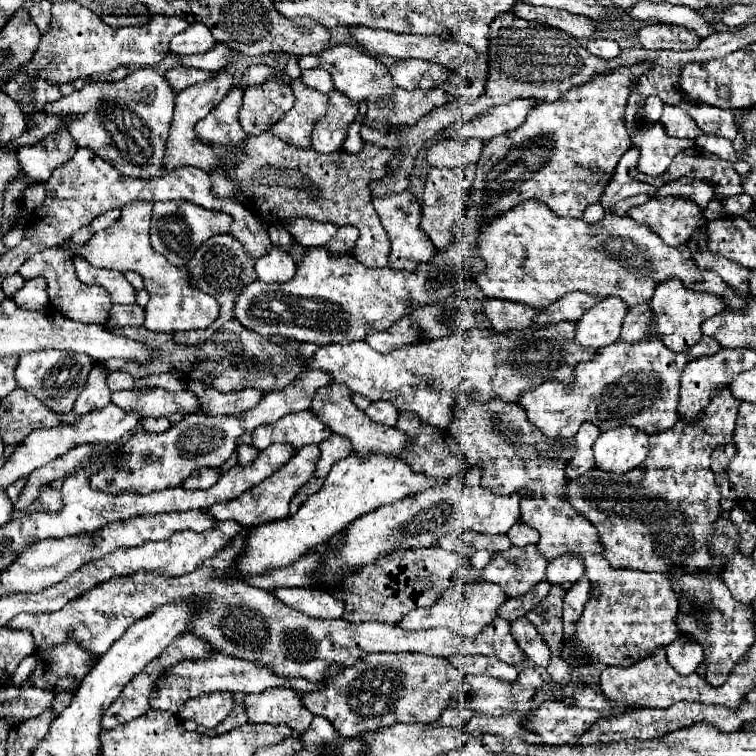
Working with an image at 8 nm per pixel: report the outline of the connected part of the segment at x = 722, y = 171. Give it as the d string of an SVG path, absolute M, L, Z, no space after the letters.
M690 147L686 151L680 151L672 159L670 167L658 177L648 177L648 175L640 173L636 167L630 169L630 175L632 175L632 179L648 183L652 187L662 187L662 183L670 183L680 177L704 179L704 181L710 181L716 185L714 193L716 193L716 199L720 199L720 201L742 193L742 179L740 179L740 175L736 175L732 163L722 161L712 153L704 153L704 149L700 149L700 147Z

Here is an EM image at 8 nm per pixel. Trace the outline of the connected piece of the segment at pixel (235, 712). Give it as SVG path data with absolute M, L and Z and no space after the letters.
M232 695L234 697L234 709L232 709L232 713L222 721L222 723L218 723L216 725L216 733L228 733L228 731L232 731L232 729L236 729L236 727L242 727L244 723L246 723L246 717L244 717L244 709L242 709L242 695Z

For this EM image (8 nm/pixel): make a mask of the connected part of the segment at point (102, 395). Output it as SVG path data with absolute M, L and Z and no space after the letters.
M94 365L92 373L88 377L88 383L74 405L74 413L86 415L90 411L104 409L110 403L110 395L112 395L112 391L106 385L106 371L100 365Z

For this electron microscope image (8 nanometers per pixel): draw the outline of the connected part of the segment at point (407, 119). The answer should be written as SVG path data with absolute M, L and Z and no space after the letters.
M334 45L334 47L328 47L324 53L320 53L318 56L302 56L299 59L299 66L301 70L326 69L332 75L334 89L344 93L354 105L364 101L368 105L368 111L366 111L362 123L372 127L372 129L394 127L394 125L398 125L398 127L416 125L424 115L428 115L436 107L442 107L442 105L448 105L448 103L456 101L452 95L448 95L442 89L436 89L436 91L418 91L418 89L406 91L406 89L398 87L392 81L392 75L388 73L384 63L380 63L372 55L362 53L362 49L352 47L352 45Z

